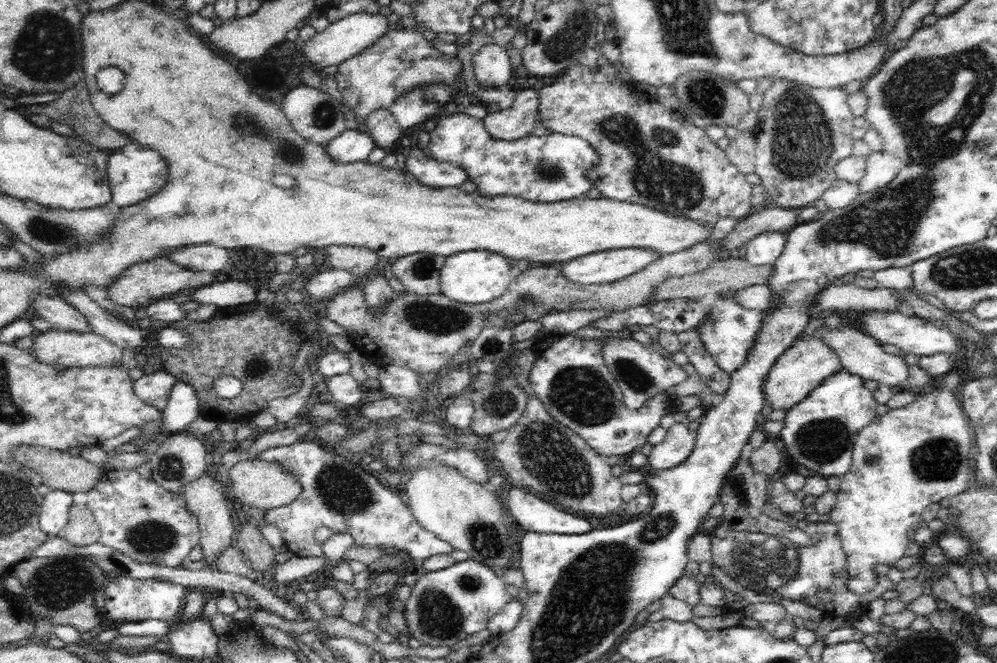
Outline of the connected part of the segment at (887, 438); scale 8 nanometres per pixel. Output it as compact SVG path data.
M950 370L948 374L944 374L938 378L933 379L932 390L927 390L925 393L918 394L915 402L906 404L903 409L889 410L884 416L877 416L868 424L859 434L853 446L853 456L851 468L841 476L840 488L837 490L837 503L836 506L829 512L830 521L836 524L838 533L841 539L842 548L846 553L846 564L848 568L845 569L845 582L848 591L852 591L858 595L864 595L869 590L874 590L877 585L877 571L882 565L892 566L898 562L900 558L905 555L906 545L908 545L908 530L917 528L922 522L922 511L934 502L940 502L944 498L956 496L964 492L973 483L973 474L970 473L970 450L972 450L972 438L970 438L970 431L972 427L969 424L968 418L964 415L963 406L960 402L960 385L964 382L966 376L958 370Z

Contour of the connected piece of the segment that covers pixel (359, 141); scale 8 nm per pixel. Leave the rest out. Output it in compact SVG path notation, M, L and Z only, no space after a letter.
M346 129L338 136L335 136L325 147L328 156L332 159L353 163L354 161L366 160L368 154L376 148L376 143L374 143L374 139L368 135L367 131Z

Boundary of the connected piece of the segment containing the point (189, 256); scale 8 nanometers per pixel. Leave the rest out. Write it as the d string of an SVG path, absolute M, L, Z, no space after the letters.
M200 244L182 248L180 251L170 252L166 257L182 267L200 272L219 272L230 264L229 250L212 244Z

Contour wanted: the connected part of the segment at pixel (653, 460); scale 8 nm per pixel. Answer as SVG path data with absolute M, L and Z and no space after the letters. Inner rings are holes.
M687 422L674 423L667 430L666 439L653 446L648 456L650 468L658 472L681 466L693 454L696 441Z

